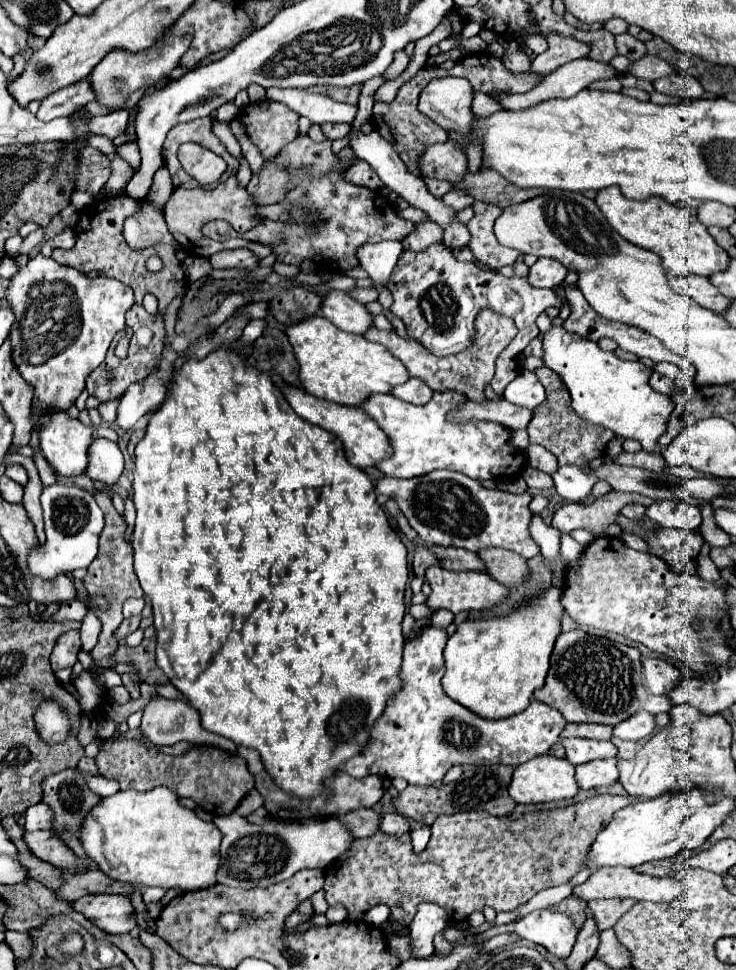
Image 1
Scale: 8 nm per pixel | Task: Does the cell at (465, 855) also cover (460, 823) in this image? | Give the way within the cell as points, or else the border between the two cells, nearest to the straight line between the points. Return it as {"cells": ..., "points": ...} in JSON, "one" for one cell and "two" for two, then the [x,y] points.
{"cells":"one","points":[[468,838]]}

